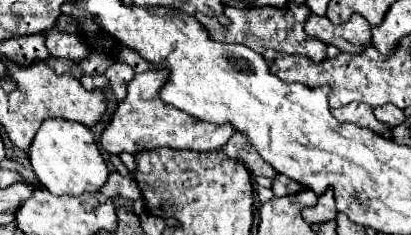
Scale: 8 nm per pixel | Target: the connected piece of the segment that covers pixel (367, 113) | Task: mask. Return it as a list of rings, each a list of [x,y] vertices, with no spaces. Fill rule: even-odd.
[[[351,103],[345,107],[333,109],[333,117],[341,123],[355,123],[359,127],[367,127],[379,135],[383,135],[389,129],[385,123],[377,121],[373,115],[373,109],[369,105],[363,105],[363,103]]]

